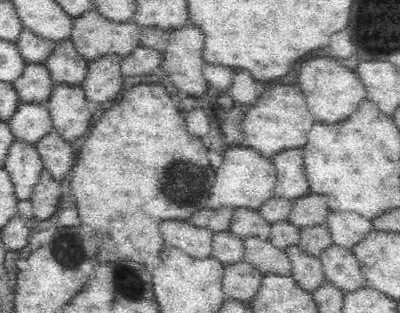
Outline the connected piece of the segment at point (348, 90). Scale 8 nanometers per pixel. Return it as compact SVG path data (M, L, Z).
M315 57L315 59L301 63L299 75L297 75L297 85L303 91L309 111L315 113L317 119L321 119L325 123L351 115L366 95L359 77L351 69L339 65L337 61L331 61L327 57Z

